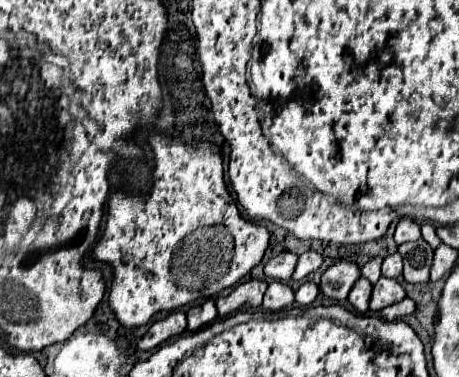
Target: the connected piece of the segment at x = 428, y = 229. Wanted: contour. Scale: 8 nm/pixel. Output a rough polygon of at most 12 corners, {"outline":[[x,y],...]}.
{"outline":[[422,224],[422,238],[438,248],[442,240],[432,224]]}

